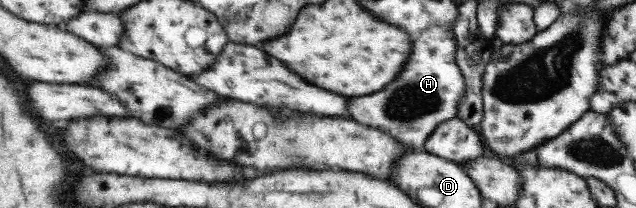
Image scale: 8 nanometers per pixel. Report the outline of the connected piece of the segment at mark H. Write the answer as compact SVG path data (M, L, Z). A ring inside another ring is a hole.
M432 26L414 41L408 63L390 85L371 96L349 100L351 116L356 122L393 135L399 143L415 151L425 152L426 143L437 127L458 117L460 102L467 90L466 78L456 56L454 29Z

